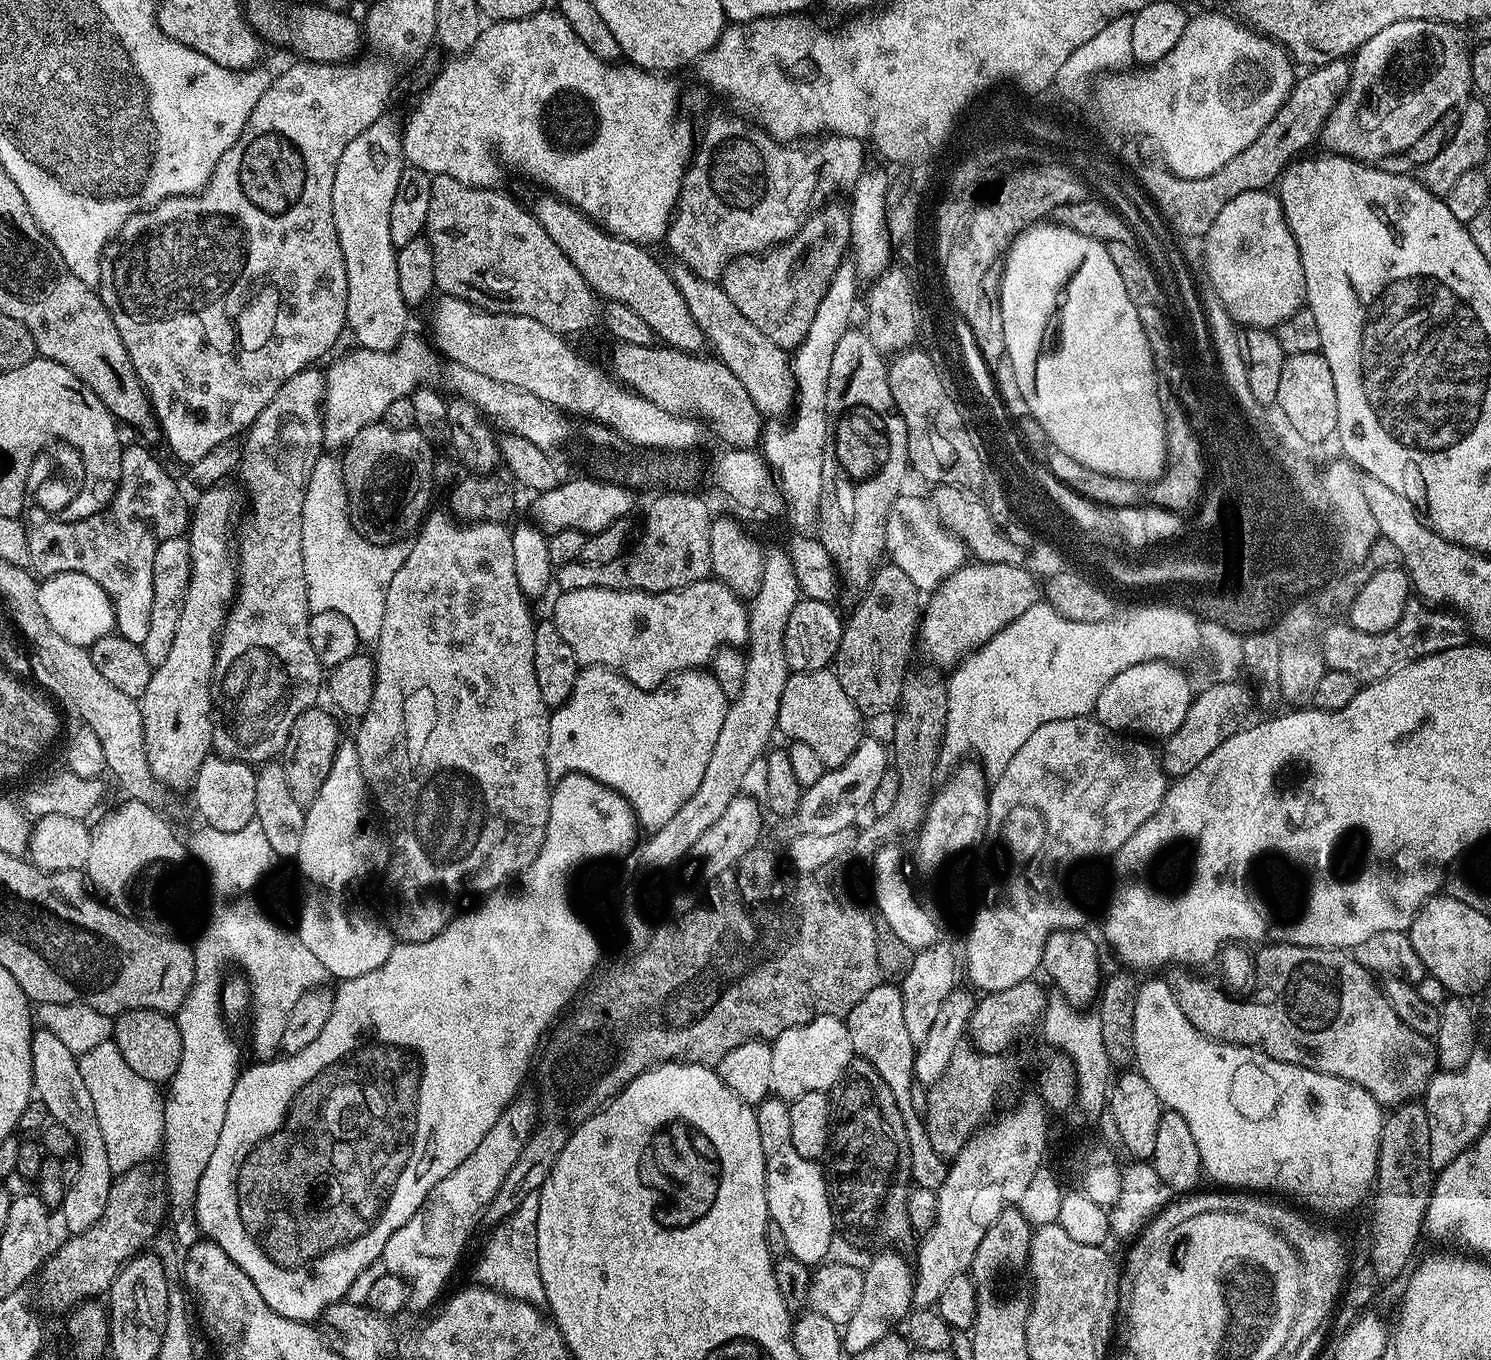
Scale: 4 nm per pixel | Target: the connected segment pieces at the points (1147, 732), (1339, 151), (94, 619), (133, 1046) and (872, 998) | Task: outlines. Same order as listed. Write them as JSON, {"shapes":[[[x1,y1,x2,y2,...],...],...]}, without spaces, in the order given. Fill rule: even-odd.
{"shapes":[[[1147,660,1114,674,1102,694,1098,694,1095,718,1116,733,1139,734,1144,738,1173,736,1182,726,1194,699,1194,687,1180,668,1183,667,1167,660]],[[1399,20,1394,22,1394,26,1386,26,1386,30,1381,30,1374,34,1361,48,1356,49,1350,60,1352,76,1348,80,1348,88,1344,91,1344,96,1336,103,1330,118,1324,123,1324,129,1320,131,1319,143,1325,144,1329,153,1338,156,1348,156,1352,160,1358,160,1373,166,1383,165,1384,156,1404,156,1407,152,1412,152,1415,148,1424,145,1428,140,1432,146,1439,145,1445,139,1446,132,1440,129,1440,123,1448,115,1459,113,1470,99,1472,86,1472,62,1469,49,1464,49,1464,36,1459,27,1454,24,1444,24,1440,20]],[[63,572,41,579,38,584,38,606,46,614,46,622,66,642,79,648,91,649,92,643,103,636,113,635,116,627,116,615,112,599,86,574]],[[145,1008,121,1012,115,1017,112,1039,116,1041,118,1050,122,1050,126,1066,130,1066,134,1074,142,1074,142,1078,158,1086,167,1085,178,1070,178,1062,182,1062,182,1034,175,1019,166,1012]],[[882,982,858,1006,848,1012,846,1023,853,1053,859,1059,870,1062,878,1074,882,1074,882,1082,890,1086,890,1094,894,1094,894,1102,908,1100,908,1095,914,1092,915,1056,917,1045,910,1040,906,1030,905,1011,903,1009,902,993,892,982]]]}

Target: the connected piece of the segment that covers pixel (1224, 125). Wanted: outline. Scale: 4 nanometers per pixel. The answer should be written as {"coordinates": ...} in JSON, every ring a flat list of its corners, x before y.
{"coordinates":[[1204,12,1201,16,1193,15,1189,19,1182,38,1178,38,1178,46,1174,46,1174,50,1170,50,1170,54,1166,54,1166,58,1162,58,1158,63,1145,67,1143,70,1136,70,1140,72,1134,73,1133,76,1122,77,1120,85,1116,88,1116,96,1111,99,1110,103,1120,124,1126,125,1127,128,1145,128,1147,132,1152,132,1152,136,1157,136,1166,145,1166,167,1175,176,1206,178,1210,174,1214,174,1214,170,1226,166,1226,162,1230,162,1230,158,1234,158,1234,154,1242,154,1242,150,1246,150,1246,146,1250,146,1254,142,1254,138,1258,138,1262,134,1266,122,1270,122,1270,118,1274,118,1274,114,1278,114,1278,110,1290,94,1292,85,1296,83,1298,72,1295,70,1297,71,1292,57,1276,41,1269,40,1267,36,1262,36,1258,32,1253,32,1251,28,1237,22,1231,15,1223,16,1220,12]]}

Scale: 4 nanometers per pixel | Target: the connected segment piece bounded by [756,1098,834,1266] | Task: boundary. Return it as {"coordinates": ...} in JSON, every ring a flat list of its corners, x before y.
{"coordinates":[[779,1098,763,1100,756,1108,756,1117,758,1138,762,1138,769,1217,778,1222,779,1228,786,1234,789,1256,809,1266,819,1265,831,1250,834,1237,829,1181,817,1161,802,1158,802,1154,794,1150,794,1142,790,1138,789,1101]]}

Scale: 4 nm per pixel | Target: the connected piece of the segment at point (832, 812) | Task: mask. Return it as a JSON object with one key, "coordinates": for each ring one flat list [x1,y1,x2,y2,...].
{"coordinates":[[861,739,854,754,850,754,842,766,827,769,814,786,803,789,794,817,797,829,806,834,835,834,838,830,853,827,857,823,855,820,871,805,874,790,878,790,878,782,882,782,882,774,889,770,889,749,876,740]]}

